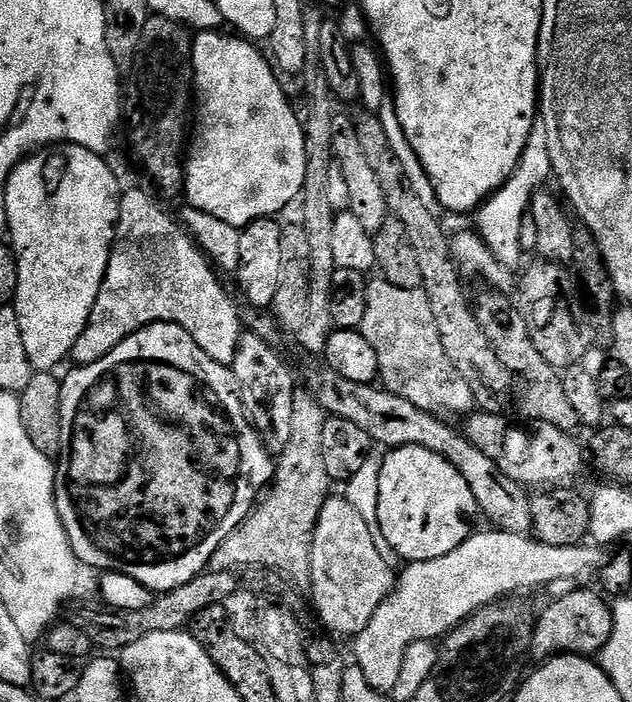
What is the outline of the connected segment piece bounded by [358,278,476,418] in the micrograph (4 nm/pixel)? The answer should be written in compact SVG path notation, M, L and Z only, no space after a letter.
M382 278L369 279L366 290L366 318L362 318L358 330L378 354L379 383L388 391L398 394L398 398L406 398L406 402L414 402L414 406L422 410L443 414L448 418L460 415L463 417L476 408L474 394L470 394L466 378L462 378L462 374L454 370L454 362L450 362L450 358L446 358L446 350L442 350L442 338L438 338L438 326L434 326L434 314L430 311L430 302L423 288L402 290L402 286L394 286Z

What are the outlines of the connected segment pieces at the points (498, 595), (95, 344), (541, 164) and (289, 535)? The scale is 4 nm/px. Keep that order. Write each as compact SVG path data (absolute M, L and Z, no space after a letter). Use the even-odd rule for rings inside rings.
M488 530L492 532L480 532L468 537L466 542L462 542L462 546L458 546L458 550L450 550L450 554L446 554L442 558L434 558L433 560L413 560L407 565L408 568L403 573L399 573L396 581L396 587L393 588L391 596L387 596L382 602L382 606L378 606L378 610L374 610L374 618L370 618L368 627L362 631L357 632L354 637L352 652L356 655L354 664L361 668L362 673L368 677L375 678L375 676L392 676L398 678L402 674L402 662L406 658L406 654L410 650L410 646L417 642L424 642L429 639L428 632L424 628L436 628L437 637L443 638L448 635L452 629L458 627L467 616L473 616L479 608L484 608L488 604L495 604L497 600L505 599L509 594L520 594L523 588L540 588L543 586L550 586L554 582L571 582L579 578L583 572L588 572L591 568L599 569L605 563L606 556L603 556L601 549L596 546L546 546L543 542L533 538L528 534L521 534L519 532L502 532L499 530ZM408 608L416 608L416 620L411 620L408 617Z
M127 189L121 195L120 217L116 227L117 241L112 245L112 257L108 263L106 278L102 282L102 290L94 302L90 322L86 330L82 330L82 338L74 342L70 357L73 365L93 364L106 358L106 354L110 354L110 350L117 348L128 336L133 336L138 330L151 324L182 326L182 330L186 330L186 334L190 334L190 338L194 338L194 342L198 342L198 346L202 346L202 350L210 354L214 362L229 366L234 362L242 335L242 312L240 316L235 302L220 285L221 277L214 271L208 257L197 248L196 241L173 217L172 220L142 190Z
M537 122L532 128L530 138L526 138L526 150L522 150L518 166L501 188L492 193L479 208L475 209L475 231L484 239L484 245L492 251L505 268L512 270L525 255L522 242L526 239L526 217L529 215L532 196L545 187L547 180L553 179L550 162L550 145L546 139L546 126Z
M311 391L294 392L290 442L279 457L274 483L267 493L268 500L261 499L247 520L228 535L218 550L214 550L211 571L273 568L289 576L297 588L311 589L312 535L322 514L322 506L330 498L330 481L322 458L322 429L326 427L328 417Z

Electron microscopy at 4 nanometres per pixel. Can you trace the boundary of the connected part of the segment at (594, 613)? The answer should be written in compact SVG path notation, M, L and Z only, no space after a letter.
M584 588L578 589L577 592L565 591L564 595L555 597L551 601L553 604L541 616L539 613L532 630L531 650L531 655L537 656L537 661L543 662L557 654L592 658L603 650L612 633L612 609L609 601L604 601L605 597L599 591L597 592L587 592Z

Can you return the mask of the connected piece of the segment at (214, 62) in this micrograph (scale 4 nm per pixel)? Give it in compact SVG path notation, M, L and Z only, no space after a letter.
M213 30L210 32L196 32L192 42L192 82L194 85L194 104L200 107L196 116L194 112L194 135L190 140L190 147L186 152L186 163L184 166L184 196L187 203L193 208L204 210L206 214L214 214L214 218L222 218L235 228L244 229L247 224L265 218L276 218L287 204L297 203L298 197L304 191L306 182L306 138L304 137L304 126L301 117L296 116L284 88L280 85L281 77L274 71L269 57L259 52L257 45L247 38L239 35L223 36L223 31Z

